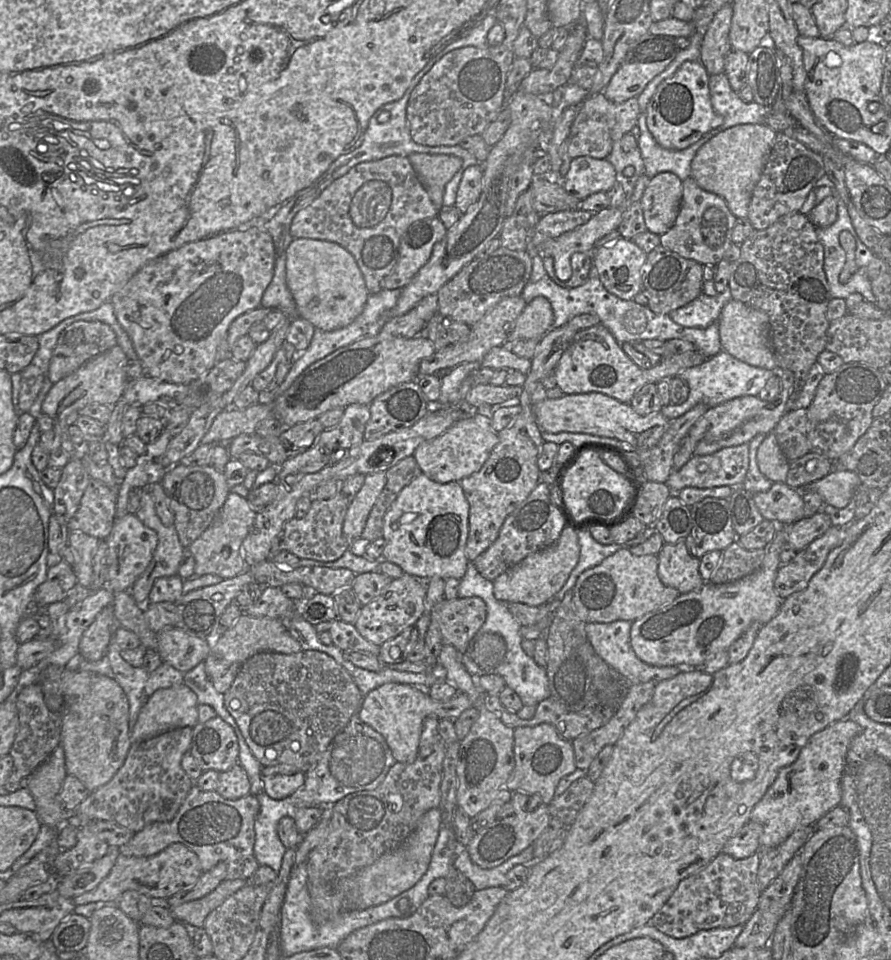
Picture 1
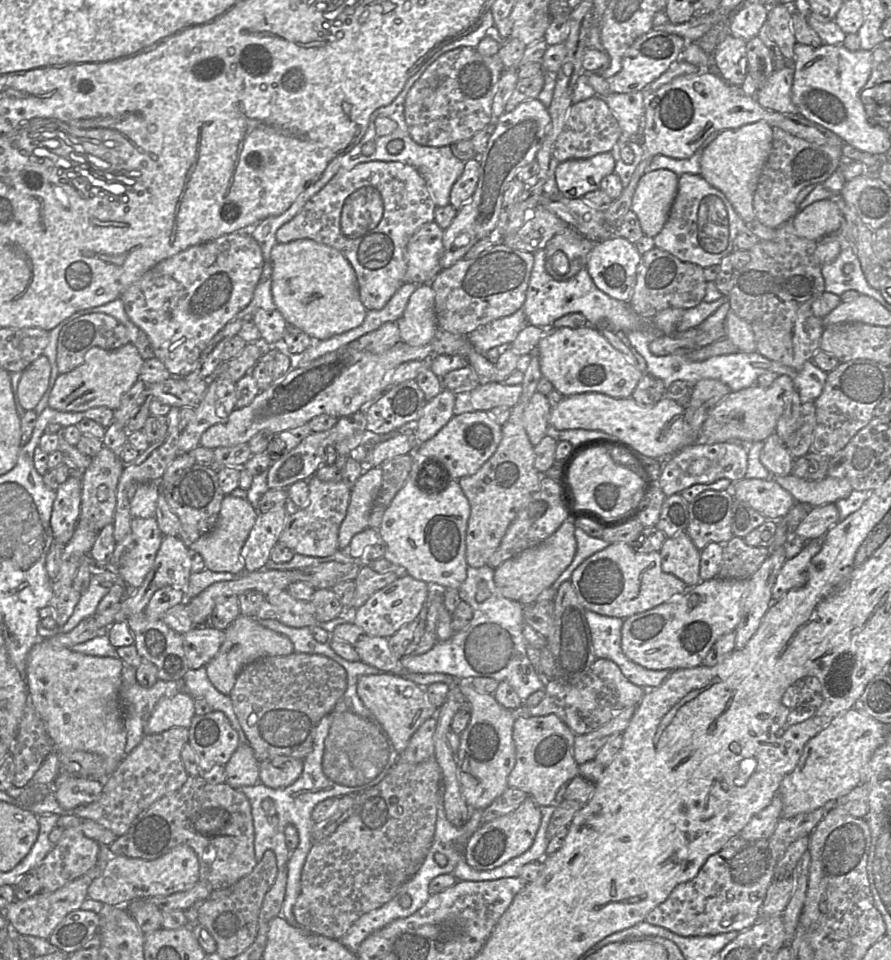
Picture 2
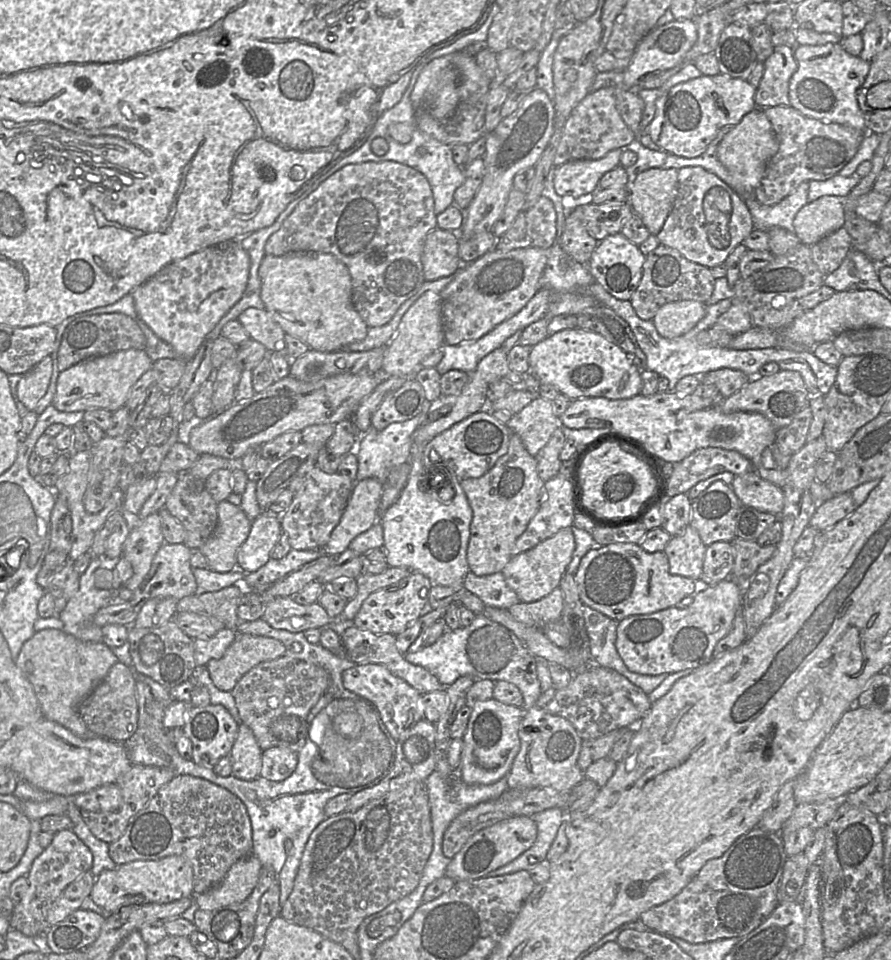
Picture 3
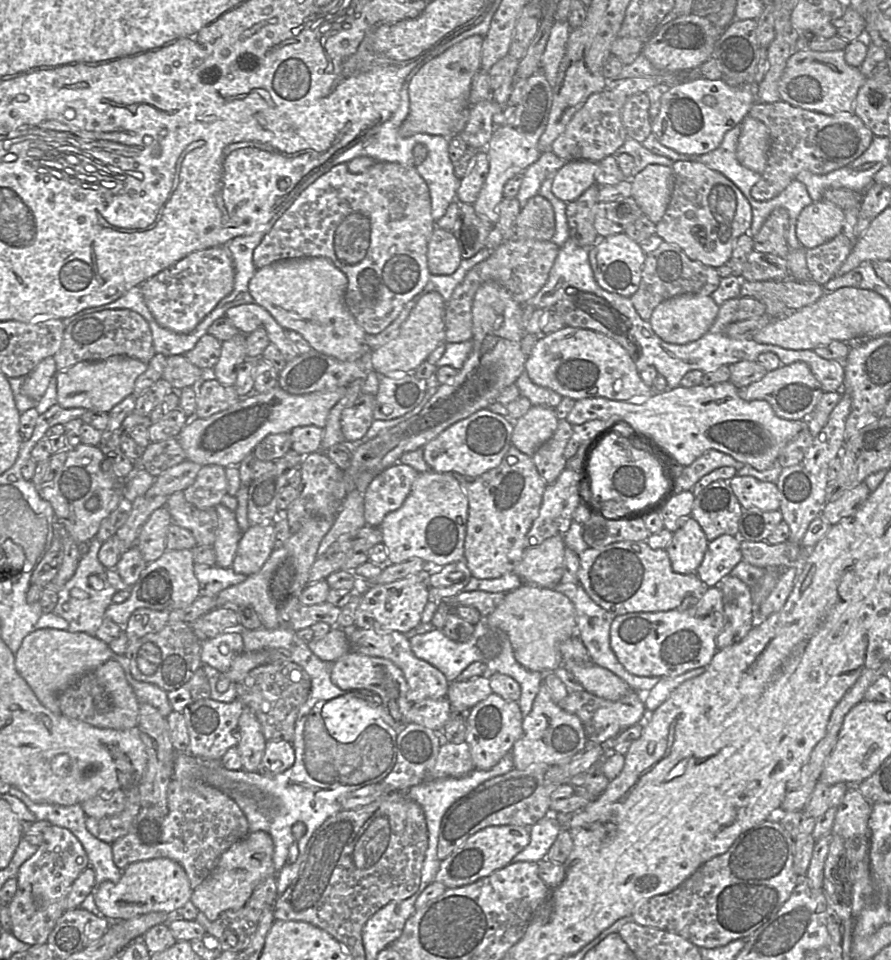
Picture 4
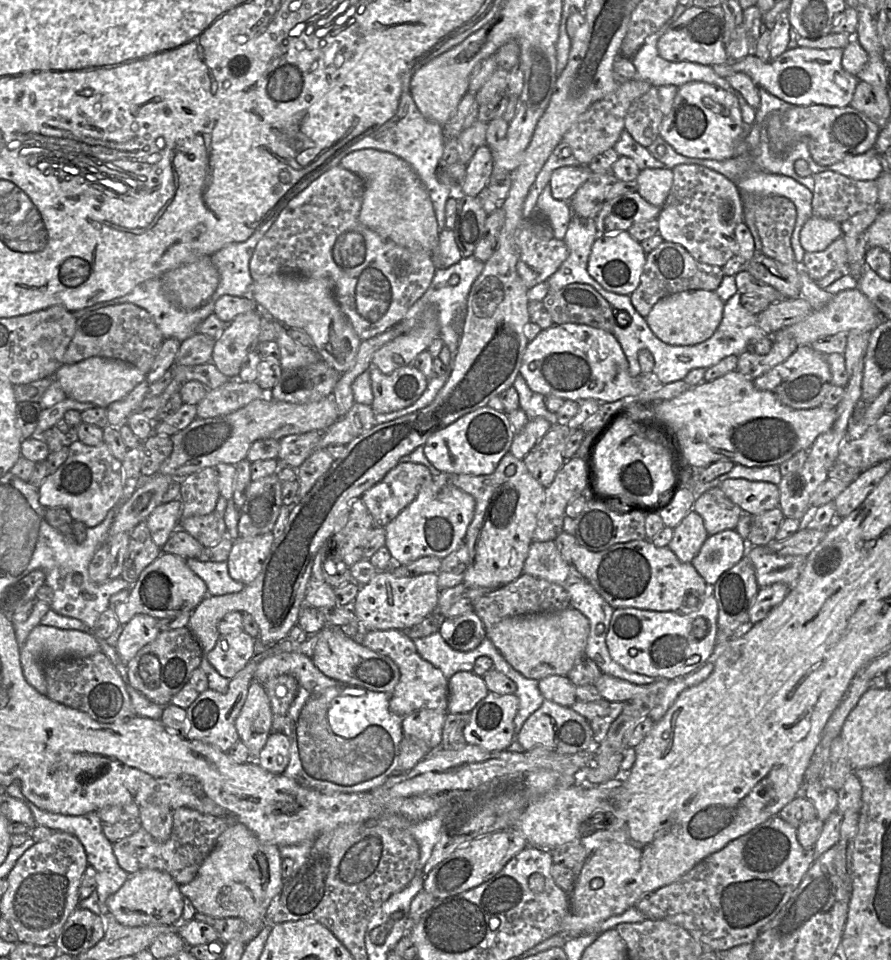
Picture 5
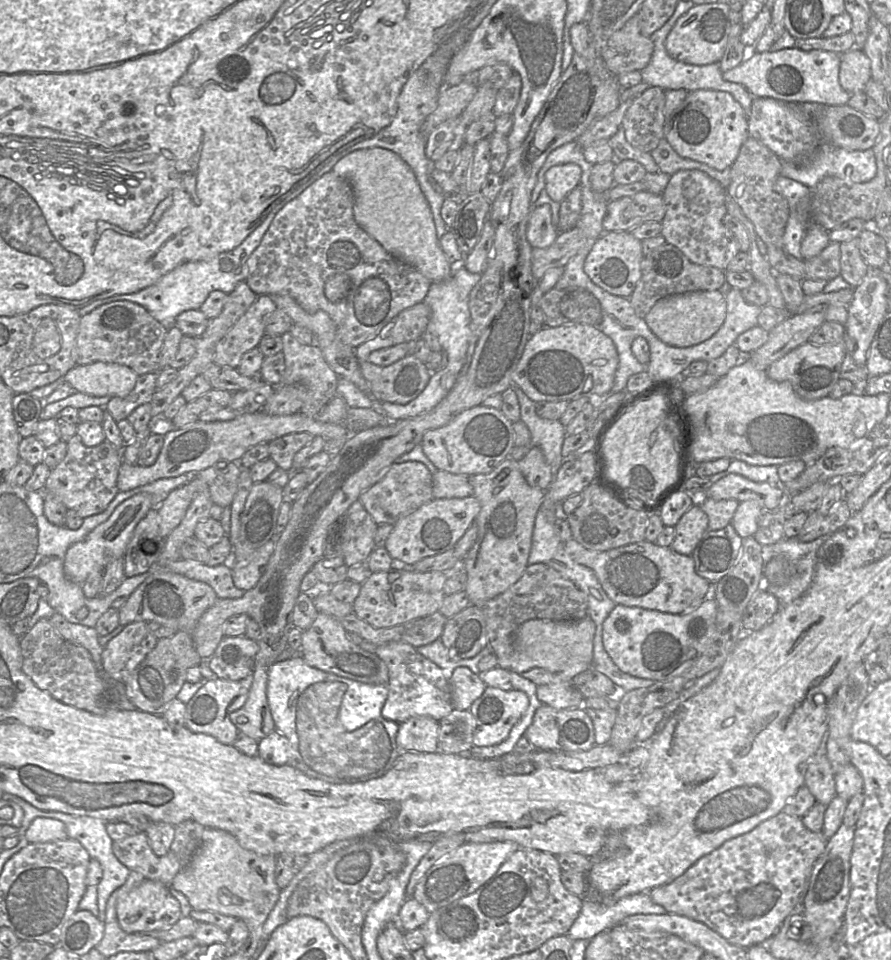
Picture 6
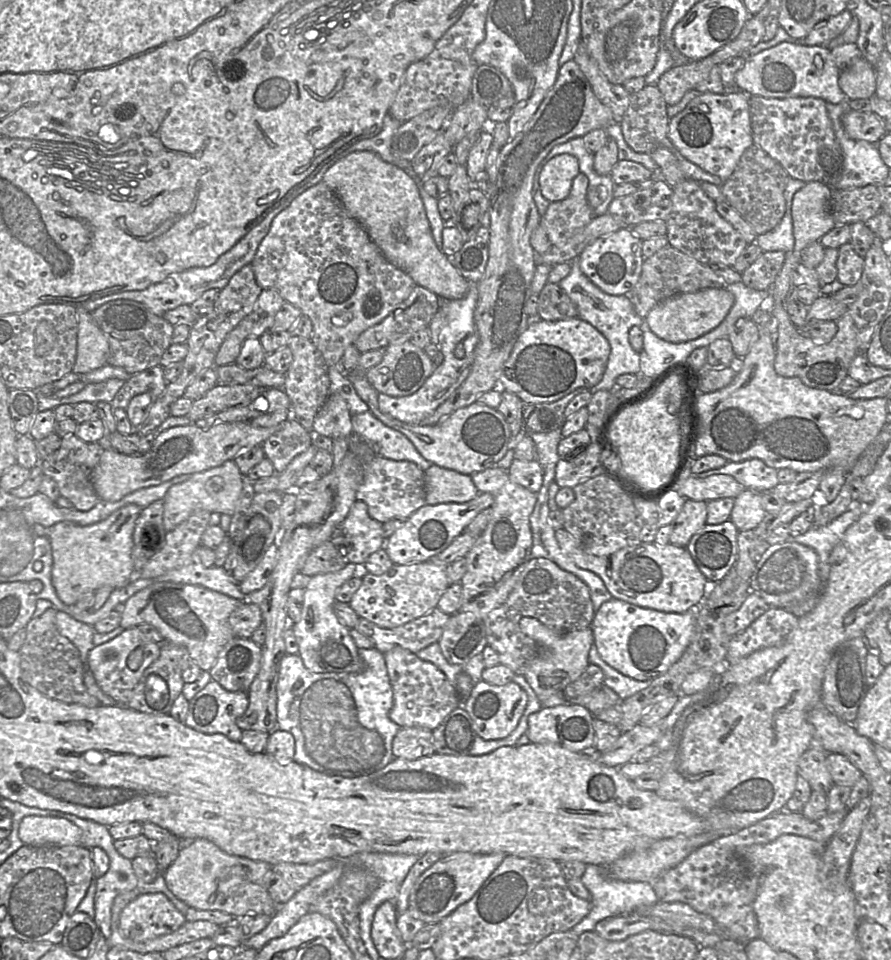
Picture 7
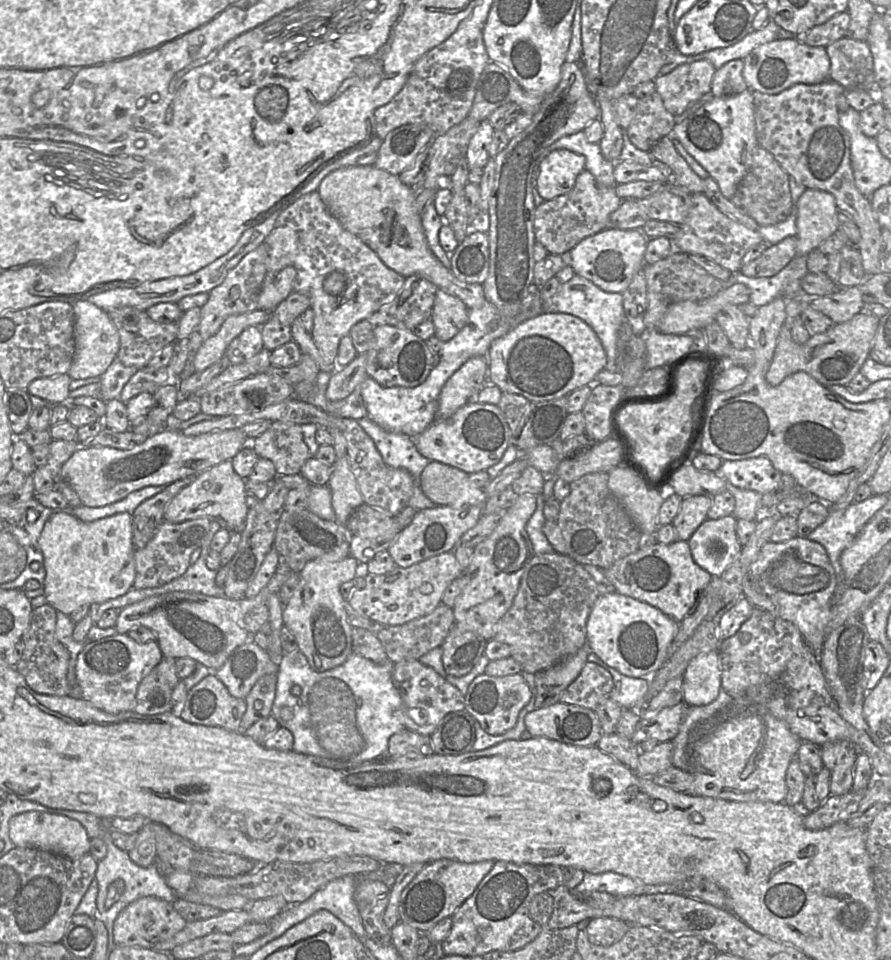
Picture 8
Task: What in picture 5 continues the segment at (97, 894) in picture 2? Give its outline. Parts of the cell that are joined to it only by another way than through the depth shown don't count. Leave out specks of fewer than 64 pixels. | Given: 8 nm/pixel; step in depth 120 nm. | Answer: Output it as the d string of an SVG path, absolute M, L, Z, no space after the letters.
M143 869L129 875L121 888L108 897L106 909L120 924L125 926L177 925L182 921L183 899L184 896L180 892L179 885L168 873L153 869Z

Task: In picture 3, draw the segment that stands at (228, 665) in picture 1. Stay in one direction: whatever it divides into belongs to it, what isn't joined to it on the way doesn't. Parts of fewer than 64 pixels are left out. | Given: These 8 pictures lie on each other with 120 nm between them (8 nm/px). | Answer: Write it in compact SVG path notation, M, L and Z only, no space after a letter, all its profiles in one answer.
M237 633L235 640L219 659L205 666L214 685L232 691L240 678L259 663L284 656L286 647L274 638Z

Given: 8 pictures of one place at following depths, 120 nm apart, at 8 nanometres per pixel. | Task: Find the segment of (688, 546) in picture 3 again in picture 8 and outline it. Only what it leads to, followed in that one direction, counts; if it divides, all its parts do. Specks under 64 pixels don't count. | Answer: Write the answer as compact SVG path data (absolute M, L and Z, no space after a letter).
M694 495L682 499L680 510L672 525L678 540L688 541L698 527L706 520L712 505L712 498Z

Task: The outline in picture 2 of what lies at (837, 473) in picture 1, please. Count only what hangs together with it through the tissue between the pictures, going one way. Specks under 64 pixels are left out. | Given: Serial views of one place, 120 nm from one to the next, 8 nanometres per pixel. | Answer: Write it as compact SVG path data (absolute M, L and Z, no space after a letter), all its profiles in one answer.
M792 473L772 478L793 496L796 503L807 503L812 507L836 503L853 491L850 482L844 478L826 476L815 481L799 478Z

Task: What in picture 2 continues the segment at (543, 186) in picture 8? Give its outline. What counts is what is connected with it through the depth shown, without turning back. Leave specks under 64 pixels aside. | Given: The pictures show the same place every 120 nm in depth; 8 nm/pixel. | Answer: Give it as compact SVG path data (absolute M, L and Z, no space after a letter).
M610 152L601 153L589 159L572 159L559 164L556 169L556 182L560 193L569 199L583 198L587 193L600 189L602 179L615 169L615 159Z

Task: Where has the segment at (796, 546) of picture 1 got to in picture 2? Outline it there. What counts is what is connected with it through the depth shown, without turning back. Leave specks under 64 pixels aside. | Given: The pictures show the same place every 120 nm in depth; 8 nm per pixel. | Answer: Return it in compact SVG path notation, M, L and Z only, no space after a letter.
M835 503L811 508L796 529L796 535L806 542L823 539L828 530L840 522L839 510Z

